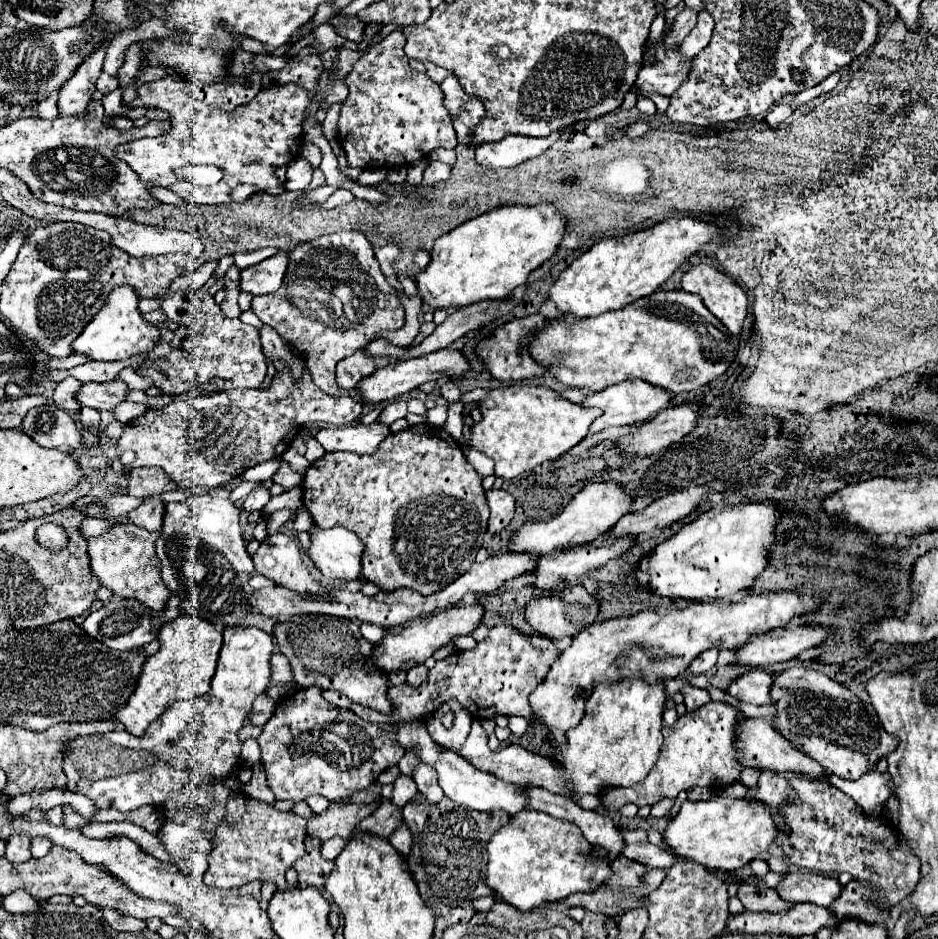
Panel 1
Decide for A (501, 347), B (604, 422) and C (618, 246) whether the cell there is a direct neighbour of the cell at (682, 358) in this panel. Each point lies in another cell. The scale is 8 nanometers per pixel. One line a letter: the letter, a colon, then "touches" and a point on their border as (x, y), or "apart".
A: touches (530, 349)
B: touches (640, 380)
C: touches (609, 310)

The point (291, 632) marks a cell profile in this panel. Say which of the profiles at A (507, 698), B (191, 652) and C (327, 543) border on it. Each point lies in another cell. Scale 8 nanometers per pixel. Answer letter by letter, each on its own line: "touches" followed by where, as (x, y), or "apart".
A: touches (363, 704)
B: apart
C: apart

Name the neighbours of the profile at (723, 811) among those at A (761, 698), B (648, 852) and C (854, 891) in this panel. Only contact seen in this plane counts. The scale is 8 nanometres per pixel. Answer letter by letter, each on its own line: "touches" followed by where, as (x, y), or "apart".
A: apart
B: touches (674, 855)
C: apart

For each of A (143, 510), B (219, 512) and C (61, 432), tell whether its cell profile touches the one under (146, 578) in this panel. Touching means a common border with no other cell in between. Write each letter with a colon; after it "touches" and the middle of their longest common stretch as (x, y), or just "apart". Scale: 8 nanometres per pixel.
A: touches (142, 526)
B: touches (159, 564)
C: apart

